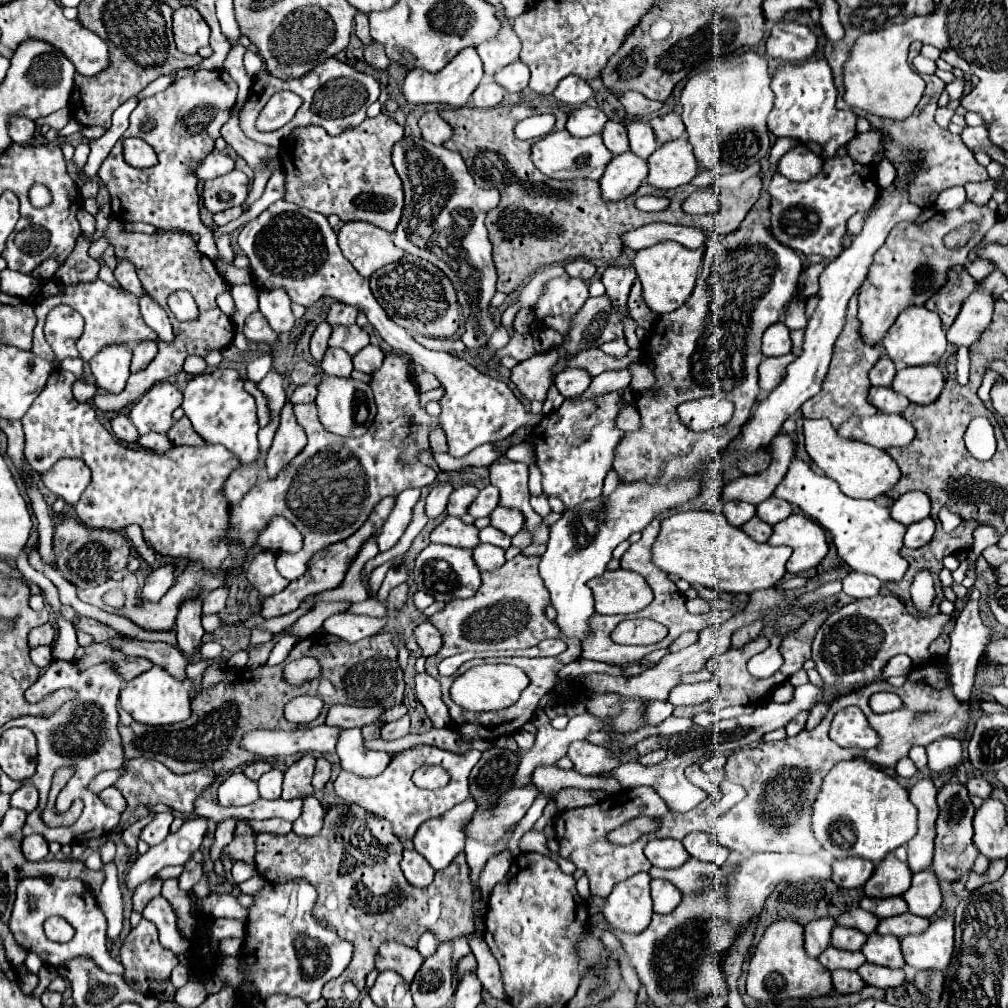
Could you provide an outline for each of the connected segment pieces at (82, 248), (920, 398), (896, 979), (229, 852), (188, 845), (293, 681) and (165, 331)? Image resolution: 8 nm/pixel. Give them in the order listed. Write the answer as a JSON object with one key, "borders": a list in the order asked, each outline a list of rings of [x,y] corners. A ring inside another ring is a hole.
{"borders":[[[[80,234],[77,246],[75,246],[75,252],[69,256],[67,264],[63,264],[55,272],[55,276],[59,280],[63,280],[67,286],[77,286],[81,282],[93,282],[93,280],[97,280],[99,262],[93,260],[87,254],[87,248],[89,248],[89,238],[83,238],[83,235]]],[[[937,366],[901,368],[891,384],[897,394],[907,396],[915,404],[933,404],[945,386],[945,378]]],[[[863,964],[857,974],[863,978],[865,984],[875,986],[875,988],[899,988],[907,982],[907,976],[903,970],[893,970],[885,966],[875,966],[875,964]]],[[[239,822],[235,830],[235,838],[231,844],[223,848],[223,856],[231,858],[235,862],[245,862],[245,864],[255,864],[255,842],[253,842],[255,830],[249,828],[247,824]]],[[[203,818],[187,820],[175,834],[169,834],[161,844],[153,846],[147,854],[139,856],[131,870],[127,872],[123,884],[129,892],[133,892],[139,884],[155,876],[161,868],[173,864],[185,864],[201,846],[207,830],[207,822]]],[[[311,658],[293,660],[283,670],[283,680],[287,684],[291,684],[291,686],[301,686],[305,682],[311,682],[311,680],[319,678],[319,676],[321,676],[319,662],[313,662]]],[[[149,294],[141,296],[139,304],[141,304],[143,320],[147,322],[149,328],[153,328],[153,332],[157,334],[157,340],[163,340],[169,344],[173,340],[173,328],[171,328],[171,322],[167,318],[167,312]]]]}

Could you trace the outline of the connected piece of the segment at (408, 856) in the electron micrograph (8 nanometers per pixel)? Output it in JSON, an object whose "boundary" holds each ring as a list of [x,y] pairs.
{"boundary":[[[415,850],[403,852],[401,870],[403,870],[407,882],[415,888],[427,888],[433,882],[433,874],[435,874],[431,864],[427,864],[427,860],[423,856],[419,856],[419,852],[415,852]]]}

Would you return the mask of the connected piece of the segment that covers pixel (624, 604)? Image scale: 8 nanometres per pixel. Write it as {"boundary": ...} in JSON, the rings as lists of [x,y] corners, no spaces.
{"boundary":[[[617,568],[613,572],[605,570],[603,576],[597,576],[589,582],[589,588],[593,590],[593,596],[595,596],[597,614],[633,614],[643,610],[653,600],[651,586],[645,582],[645,578],[639,576],[637,572],[629,572],[623,568]]]}

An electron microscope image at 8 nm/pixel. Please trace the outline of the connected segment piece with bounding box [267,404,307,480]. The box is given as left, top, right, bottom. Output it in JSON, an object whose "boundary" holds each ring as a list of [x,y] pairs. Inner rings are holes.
{"boundary":[[[285,404],[281,410],[281,424],[275,432],[273,444],[267,452],[267,476],[269,480],[279,474],[307,444],[305,432],[299,428],[295,416],[293,416],[293,406]]]}

